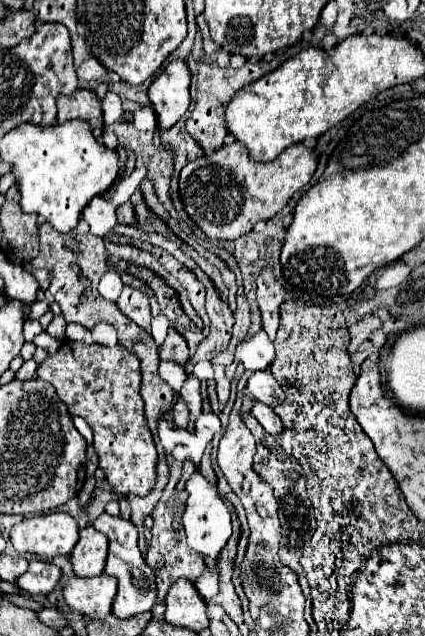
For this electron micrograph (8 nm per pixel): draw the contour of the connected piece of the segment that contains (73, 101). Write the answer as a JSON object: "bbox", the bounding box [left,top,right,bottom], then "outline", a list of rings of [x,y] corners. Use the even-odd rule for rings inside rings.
{"bbox":[57,89,103,137],"outline":[[[77,89],[73,95],[57,97],[57,123],[65,123],[71,119],[83,119],[91,123],[93,135],[101,137],[103,133],[103,111],[97,95],[89,89]]]}

